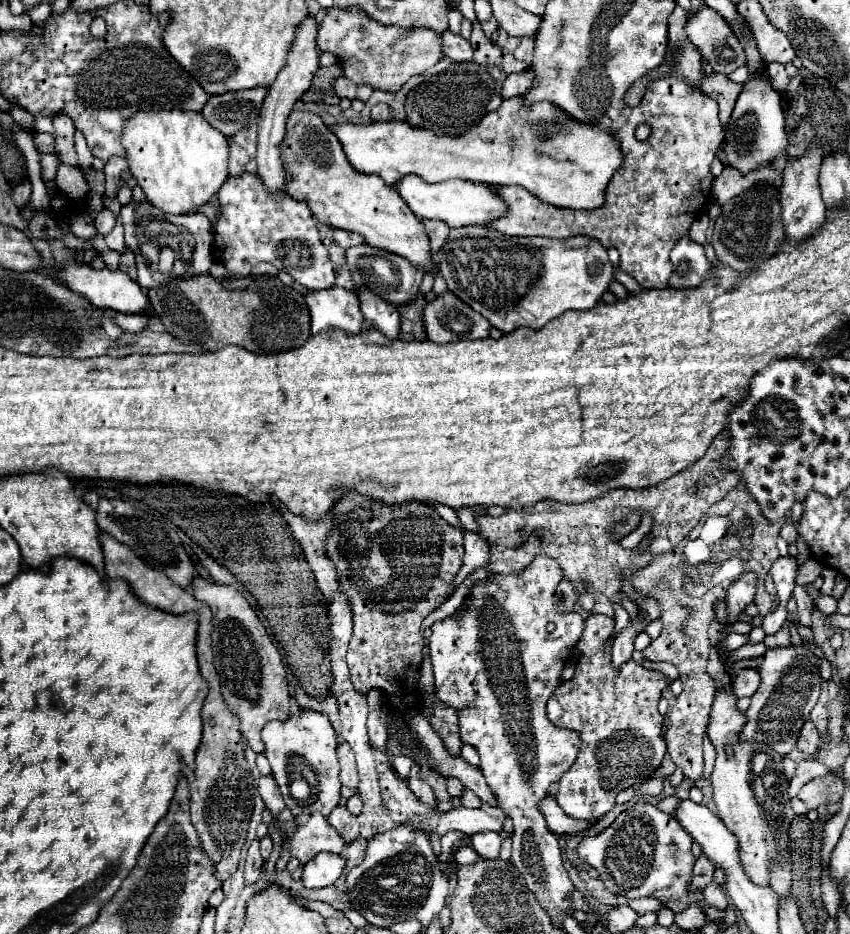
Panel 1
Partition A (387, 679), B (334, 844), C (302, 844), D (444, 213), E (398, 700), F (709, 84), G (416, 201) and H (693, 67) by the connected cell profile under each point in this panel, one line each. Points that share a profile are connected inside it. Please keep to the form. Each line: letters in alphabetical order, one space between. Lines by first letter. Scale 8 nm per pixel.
A E
B C
D G
F
H

